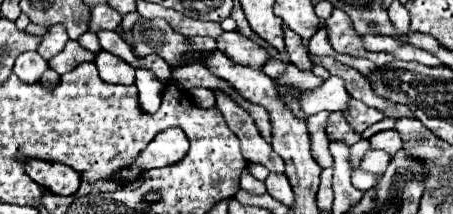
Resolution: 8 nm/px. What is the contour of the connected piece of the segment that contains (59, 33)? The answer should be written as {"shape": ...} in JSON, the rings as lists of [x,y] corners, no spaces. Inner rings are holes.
{"shape":[[[55,24],[55,26],[51,26],[51,30],[43,36],[43,42],[41,42],[41,46],[37,48],[37,52],[39,52],[45,60],[51,60],[53,56],[57,56],[57,54],[65,48],[67,40],[69,40],[69,36],[67,36],[65,26],[63,26],[63,24]]]}

